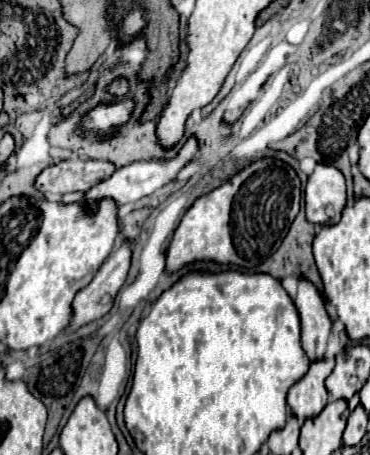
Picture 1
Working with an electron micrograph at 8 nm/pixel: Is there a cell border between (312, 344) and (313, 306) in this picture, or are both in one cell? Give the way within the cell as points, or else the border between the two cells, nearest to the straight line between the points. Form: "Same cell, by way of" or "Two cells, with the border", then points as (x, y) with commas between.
Same cell, by way of (311, 344)

